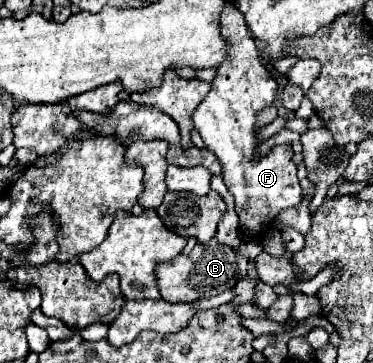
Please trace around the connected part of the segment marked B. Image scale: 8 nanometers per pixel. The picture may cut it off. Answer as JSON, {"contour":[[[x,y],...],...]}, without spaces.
{"contour":[[[214,237],[208,245],[198,243],[190,251],[190,255],[178,255],[170,263],[160,263],[160,267],[156,267],[156,277],[158,277],[158,289],[162,293],[162,299],[168,303],[188,303],[200,297],[214,297],[236,285],[238,281],[236,253],[232,247],[220,243]]]}

